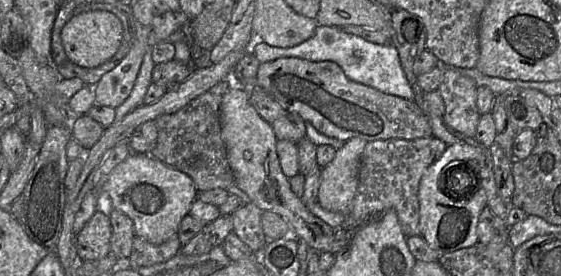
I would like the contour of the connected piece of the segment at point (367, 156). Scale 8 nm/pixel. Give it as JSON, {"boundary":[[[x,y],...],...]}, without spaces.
{"boundary":[[[435,137],[368,142],[361,156],[358,186],[352,202],[352,211],[341,227],[355,231],[373,217],[387,210],[393,210],[403,234],[406,237],[419,236],[419,184],[427,168],[442,156],[446,148],[447,144]]]}

